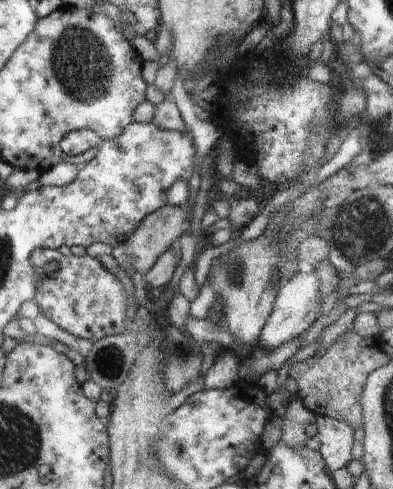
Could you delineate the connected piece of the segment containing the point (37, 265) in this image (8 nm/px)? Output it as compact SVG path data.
M58 249L34 250L29 259L32 266L35 298L44 318L54 322L60 330L84 340L101 340L127 330L128 298L123 284L96 258L64 256Z

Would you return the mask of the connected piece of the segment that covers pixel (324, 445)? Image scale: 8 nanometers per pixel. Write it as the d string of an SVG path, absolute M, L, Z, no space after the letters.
M318 415L316 418L318 438L321 442L319 453L321 454L327 471L333 471L347 467L352 459L352 445L354 443L354 429L346 422Z

